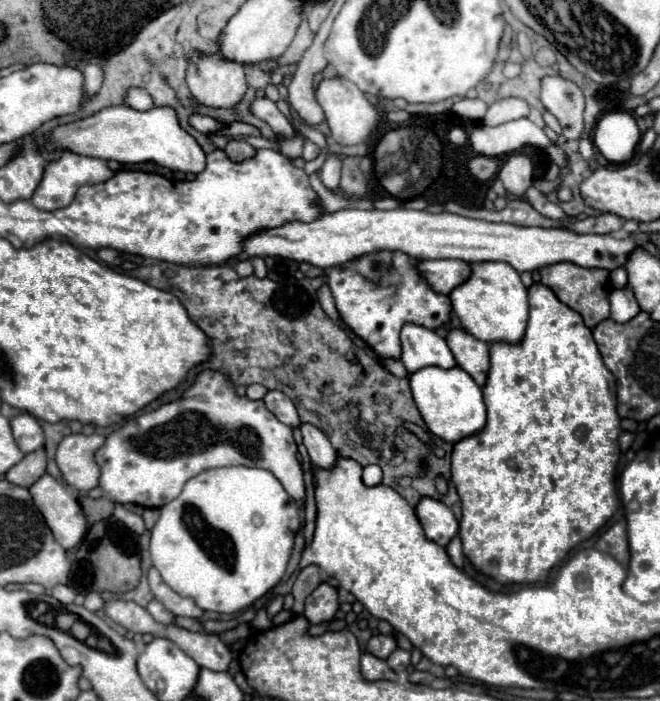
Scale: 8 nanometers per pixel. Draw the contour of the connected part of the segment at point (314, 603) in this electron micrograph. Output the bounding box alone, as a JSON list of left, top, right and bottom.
[304,580,338,624]

